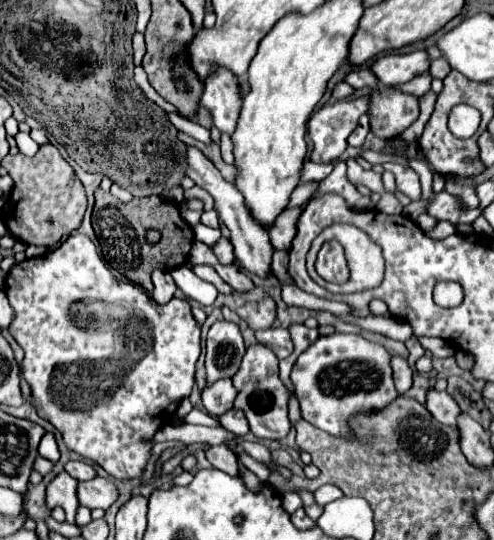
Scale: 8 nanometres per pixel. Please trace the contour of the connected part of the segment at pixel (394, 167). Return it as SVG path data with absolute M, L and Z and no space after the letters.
M385 163L383 169L385 171L391 171L395 175L397 191L401 191L403 195L407 195L411 201L417 201L419 199L419 195L421 195L419 175L411 167L405 167L401 163Z

